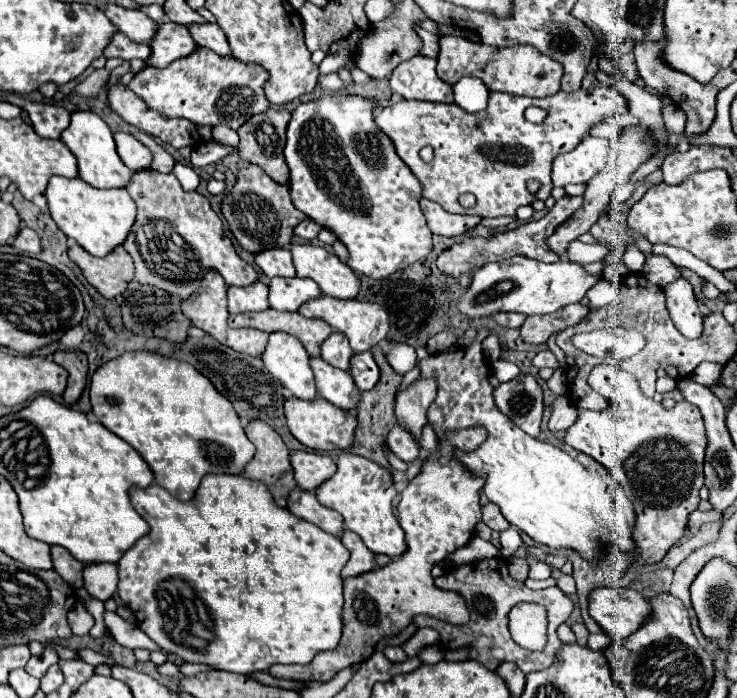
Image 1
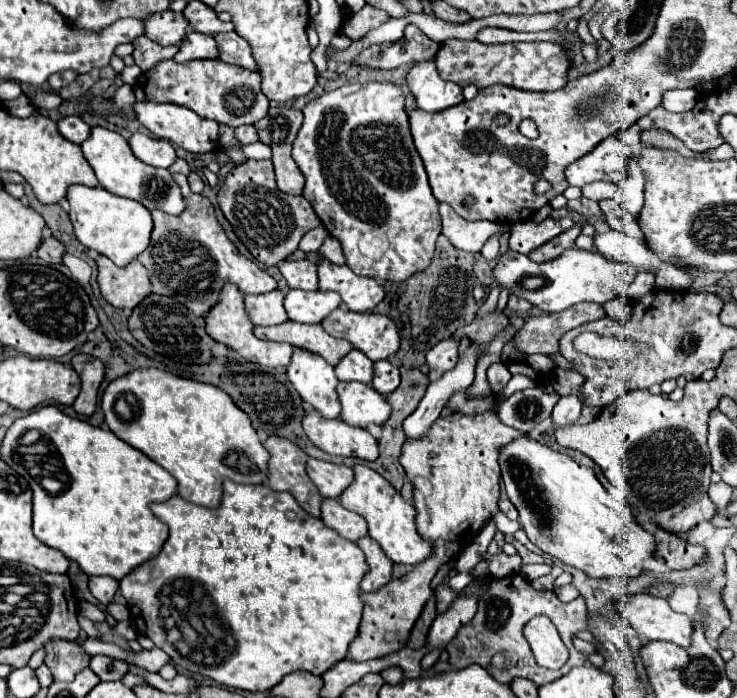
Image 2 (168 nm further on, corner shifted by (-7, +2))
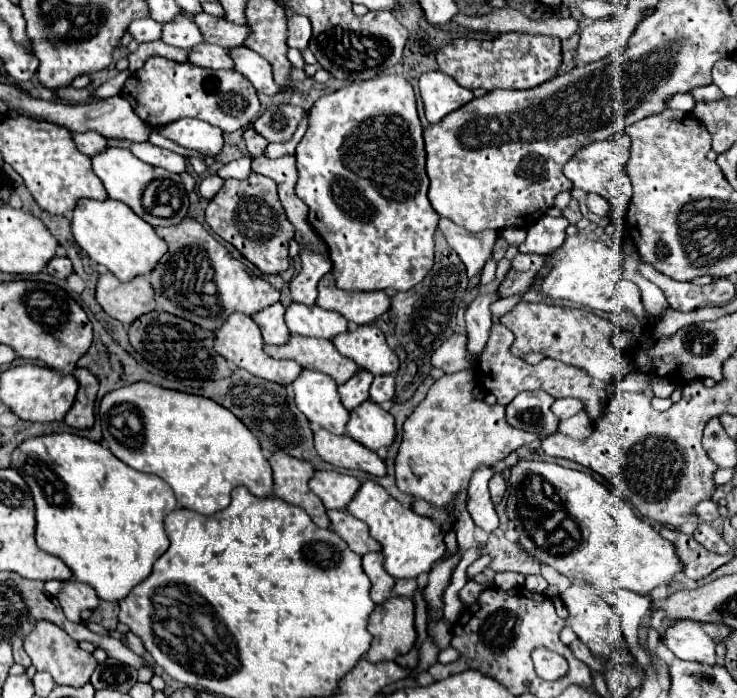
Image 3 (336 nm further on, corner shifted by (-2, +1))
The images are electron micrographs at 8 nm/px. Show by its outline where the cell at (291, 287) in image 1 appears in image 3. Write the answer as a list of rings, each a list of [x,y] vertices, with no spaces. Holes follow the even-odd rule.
[[[304,303],[288,305],[286,325],[290,333],[322,339],[332,339],[332,335],[338,335],[338,331],[348,329],[348,321],[338,311],[326,311],[318,305],[308,307]]]

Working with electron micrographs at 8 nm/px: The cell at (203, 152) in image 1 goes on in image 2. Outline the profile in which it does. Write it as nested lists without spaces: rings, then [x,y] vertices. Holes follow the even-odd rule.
[[[255,142],[255,144],[247,144],[247,146],[241,146],[241,150],[245,152],[247,158],[271,158],[271,148],[263,142]]]

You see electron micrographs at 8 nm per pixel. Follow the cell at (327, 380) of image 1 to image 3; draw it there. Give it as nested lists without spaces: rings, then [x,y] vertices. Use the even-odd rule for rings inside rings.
[[[366,399],[360,403],[360,407],[350,411],[346,433],[368,449],[378,451],[380,447],[388,447],[394,441],[394,417],[372,399]]]

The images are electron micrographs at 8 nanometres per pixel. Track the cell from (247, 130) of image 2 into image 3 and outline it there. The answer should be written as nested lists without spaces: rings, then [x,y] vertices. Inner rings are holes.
[[[252,127],[244,129],[242,137],[244,137],[244,141],[246,141],[246,147],[248,147],[248,151],[250,151],[250,155],[252,155],[252,157],[258,157],[258,155],[262,155],[264,147],[268,145],[268,141],[264,141],[264,139],[262,139],[262,135],[258,135],[258,133],[256,133]]]

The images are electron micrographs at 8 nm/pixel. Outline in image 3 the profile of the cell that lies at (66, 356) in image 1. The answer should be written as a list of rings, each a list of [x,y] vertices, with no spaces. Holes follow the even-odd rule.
[[[76,367],[74,377],[80,383],[80,389],[78,389],[76,401],[74,401],[72,409],[66,413],[64,421],[70,427],[86,429],[86,427],[94,425],[94,401],[96,401],[96,393],[98,393],[98,379],[84,367]]]

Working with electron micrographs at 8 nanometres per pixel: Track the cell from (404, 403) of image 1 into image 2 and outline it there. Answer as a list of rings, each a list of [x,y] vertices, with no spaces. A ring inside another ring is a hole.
[[[447,338],[447,340],[441,340],[437,346],[433,346],[427,352],[429,380],[437,380],[447,370],[451,370],[457,364],[457,356],[459,356],[459,340],[457,338]]]

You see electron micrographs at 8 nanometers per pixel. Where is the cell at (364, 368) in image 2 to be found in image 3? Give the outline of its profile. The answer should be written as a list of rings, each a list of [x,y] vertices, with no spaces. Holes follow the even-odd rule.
[[[360,369],[356,375],[352,375],[346,383],[342,383],[338,387],[338,393],[340,393],[342,403],[344,403],[346,409],[354,409],[362,401],[368,399],[368,389],[370,389],[372,379],[374,379],[374,375],[370,371]]]

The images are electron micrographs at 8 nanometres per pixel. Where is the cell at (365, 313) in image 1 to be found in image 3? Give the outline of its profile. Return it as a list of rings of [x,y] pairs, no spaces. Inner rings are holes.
[[[372,323],[352,325],[346,333],[336,335],[332,343],[342,355],[372,375],[388,375],[398,369],[398,355],[388,347],[384,333]]]

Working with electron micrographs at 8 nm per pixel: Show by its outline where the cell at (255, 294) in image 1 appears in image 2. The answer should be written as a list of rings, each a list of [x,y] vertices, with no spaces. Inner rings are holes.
[[[273,290],[261,296],[245,296],[245,308],[255,326],[277,326],[289,320],[283,308],[283,300],[283,292]]]

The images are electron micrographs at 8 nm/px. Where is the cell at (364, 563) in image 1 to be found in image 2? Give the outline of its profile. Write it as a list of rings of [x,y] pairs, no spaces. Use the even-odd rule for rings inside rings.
[[[369,536],[361,538],[357,544],[363,550],[363,554],[365,554],[367,562],[369,562],[369,568],[371,568],[369,574],[361,582],[361,590],[363,592],[375,592],[375,590],[383,588],[391,580],[393,562],[385,556],[381,546],[377,546],[377,542],[373,542]]]

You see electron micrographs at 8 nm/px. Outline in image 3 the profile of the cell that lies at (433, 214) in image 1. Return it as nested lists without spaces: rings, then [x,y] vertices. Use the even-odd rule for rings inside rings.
[[[446,217],[440,219],[440,231],[444,233],[448,245],[458,253],[458,257],[466,265],[470,277],[474,277],[484,267],[486,259],[492,253],[494,239],[498,239],[498,231],[494,229],[472,233],[472,231],[458,227]]]

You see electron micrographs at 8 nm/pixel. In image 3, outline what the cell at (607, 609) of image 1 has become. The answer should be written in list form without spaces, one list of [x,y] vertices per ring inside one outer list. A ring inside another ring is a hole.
[[[676,619],[670,627],[660,631],[660,639],[676,657],[684,661],[716,663],[716,643],[702,631],[696,621]]]

